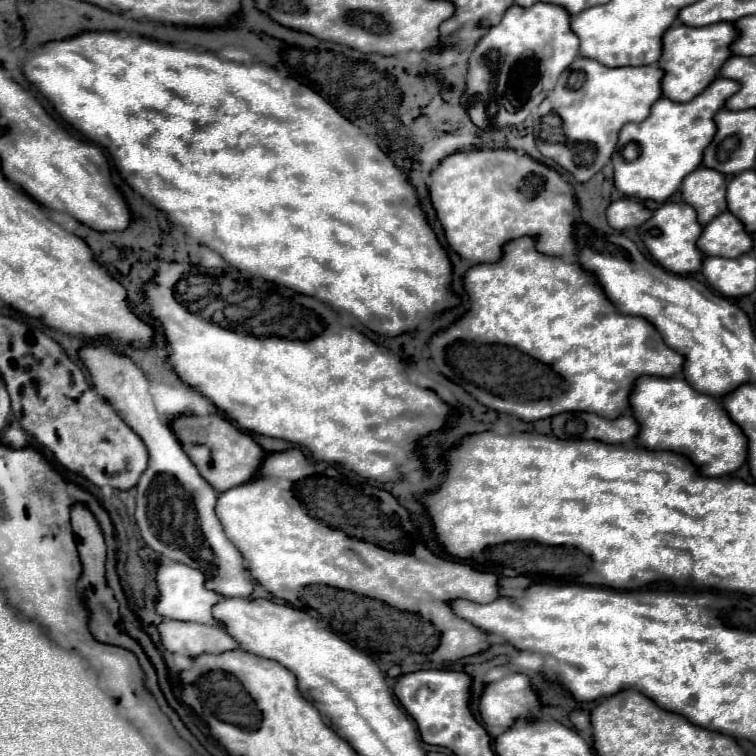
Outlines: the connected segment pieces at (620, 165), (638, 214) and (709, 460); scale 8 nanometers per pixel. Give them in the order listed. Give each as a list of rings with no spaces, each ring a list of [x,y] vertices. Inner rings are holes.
[[[717,78],[691,102],[679,104],[667,98],[659,98],[651,106],[649,116],[641,124],[635,124],[635,122],[625,124],[619,132],[617,150],[611,156],[615,188],[621,194],[633,196],[639,200],[665,202],[673,192],[679,190],[681,180],[701,164],[703,150],[707,148],[707,142],[711,142],[715,134],[713,116],[723,108],[725,100],[737,90],[739,90],[739,82]],[[627,142],[635,142],[639,146],[641,154],[637,160],[627,162],[619,156],[619,148],[623,148]]]
[[[621,198],[609,204],[607,222],[615,230],[627,230],[641,226],[647,218],[651,218],[651,210],[647,210],[641,202],[635,202],[633,198]]]
[[[681,376],[675,378],[639,378],[635,390],[631,392],[631,410],[639,422],[639,434],[635,442],[649,450],[669,450],[687,456],[701,472],[701,476],[723,476],[735,472],[747,458],[747,440],[743,438],[739,426],[731,422],[721,402],[715,396],[701,394],[693,390]]]

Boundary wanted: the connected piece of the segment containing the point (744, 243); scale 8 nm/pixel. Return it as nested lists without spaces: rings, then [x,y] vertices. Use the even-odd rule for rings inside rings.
[[[721,212],[703,226],[697,248],[705,256],[735,258],[751,250],[751,234],[743,230],[743,224],[731,212]]]

